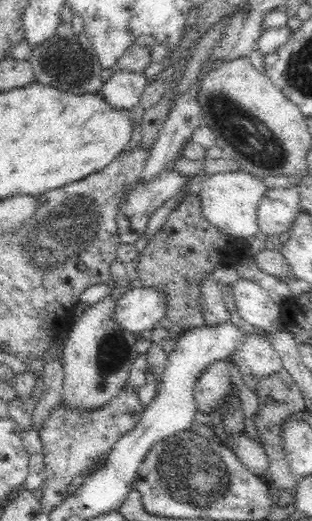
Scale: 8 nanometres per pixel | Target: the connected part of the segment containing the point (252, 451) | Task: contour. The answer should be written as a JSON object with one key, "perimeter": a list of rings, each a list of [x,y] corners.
{"perimeter":[[[245,432],[236,439],[227,439],[224,435],[225,445],[231,448],[239,461],[255,476],[267,478],[269,460],[265,450],[259,446],[249,435]]]}

